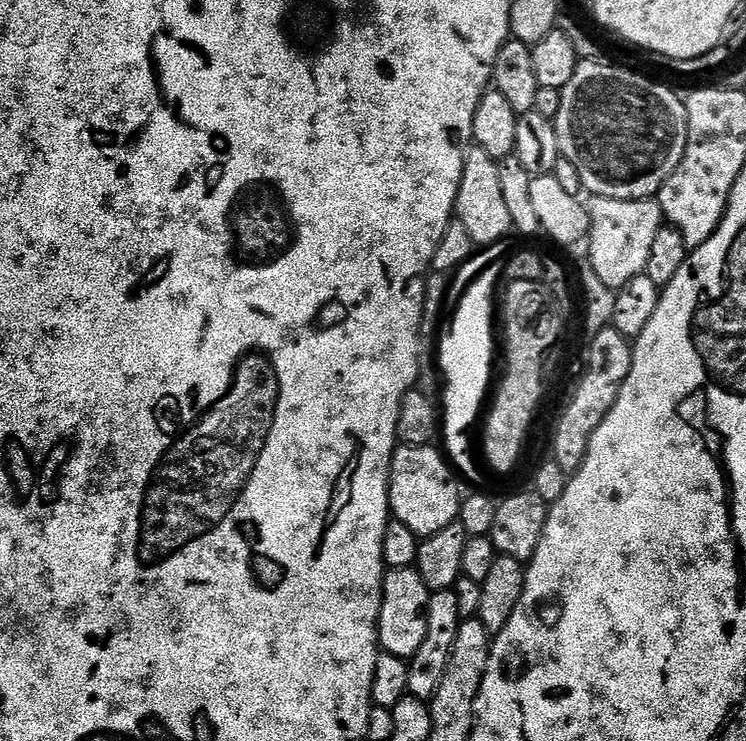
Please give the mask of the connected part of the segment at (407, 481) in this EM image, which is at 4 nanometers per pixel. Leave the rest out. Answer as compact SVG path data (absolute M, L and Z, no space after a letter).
M400 446L392 456L392 480L388 484L391 515L410 526L410 530L421 538L438 534L438 530L446 530L446 526L457 523L460 515L461 481L445 453L437 448Z

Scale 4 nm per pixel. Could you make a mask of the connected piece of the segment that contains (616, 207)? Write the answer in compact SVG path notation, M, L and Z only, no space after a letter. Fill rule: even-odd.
M592 196L586 204L590 226L586 237L586 247L594 271L606 286L618 290L630 282L630 278L643 273L654 246L654 234L662 226L659 199L619 200L605 196Z

